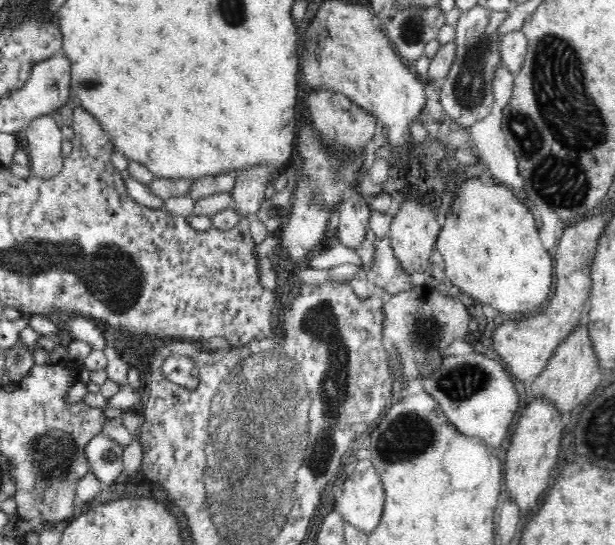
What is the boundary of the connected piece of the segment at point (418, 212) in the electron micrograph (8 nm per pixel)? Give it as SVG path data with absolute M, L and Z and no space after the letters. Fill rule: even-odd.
M406 197L402 201L402 205L396 211L396 215L392 217L388 236L391 239L396 258L402 262L402 266L408 272L415 274L416 272L422 272L427 269L428 259L434 248L433 243L439 229L440 223L436 219L436 213L426 203L422 203L416 197Z

